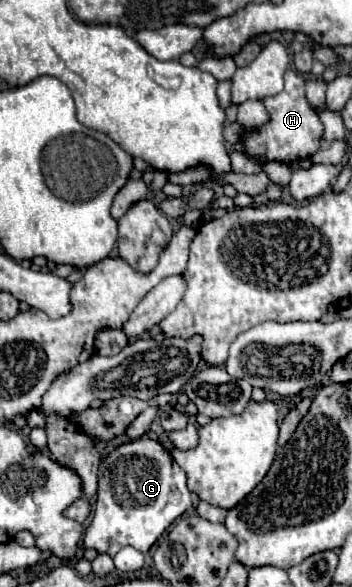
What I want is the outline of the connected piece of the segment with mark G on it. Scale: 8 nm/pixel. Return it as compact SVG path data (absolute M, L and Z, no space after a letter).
M139 438L125 442L99 464L95 514L85 530L83 548L93 548L109 556L115 556L125 546L147 552L167 526L191 508L191 504L185 472L157 440Z

